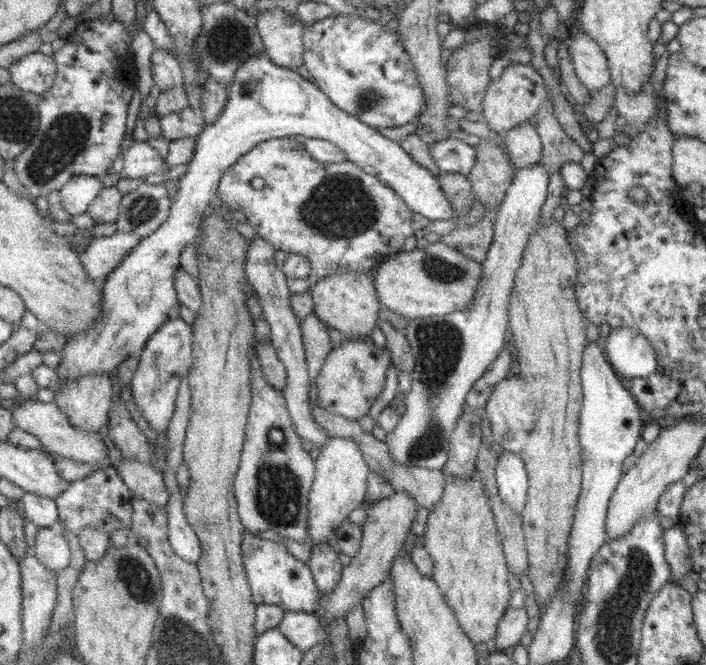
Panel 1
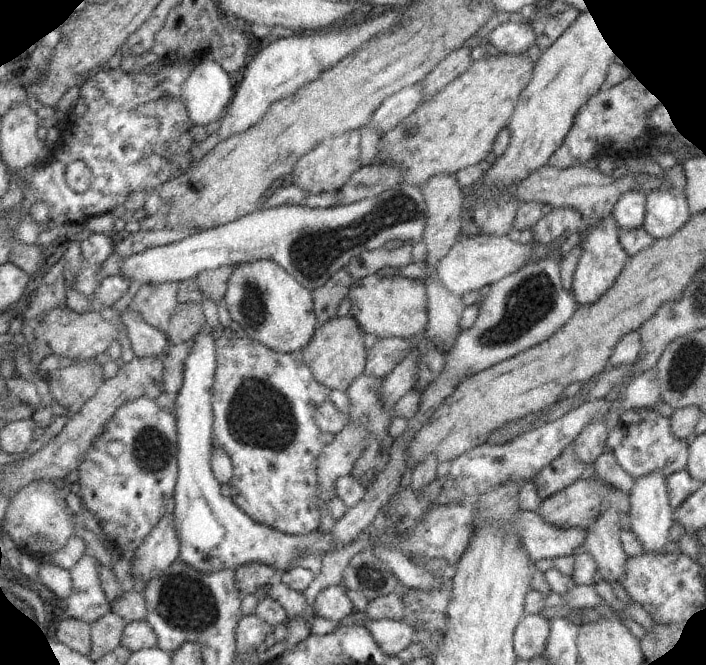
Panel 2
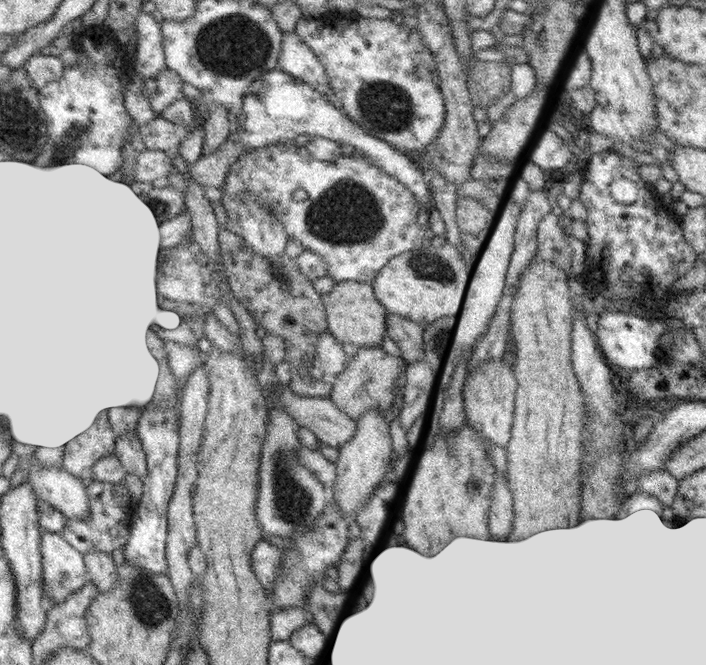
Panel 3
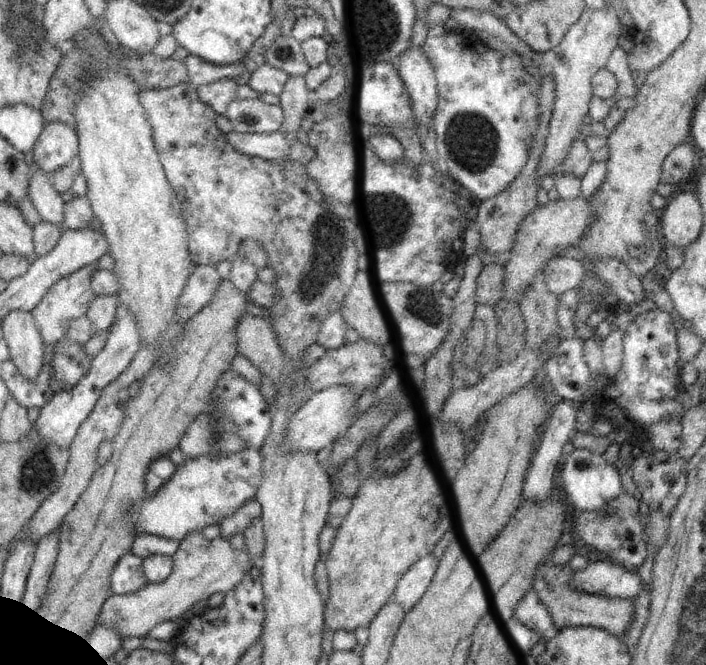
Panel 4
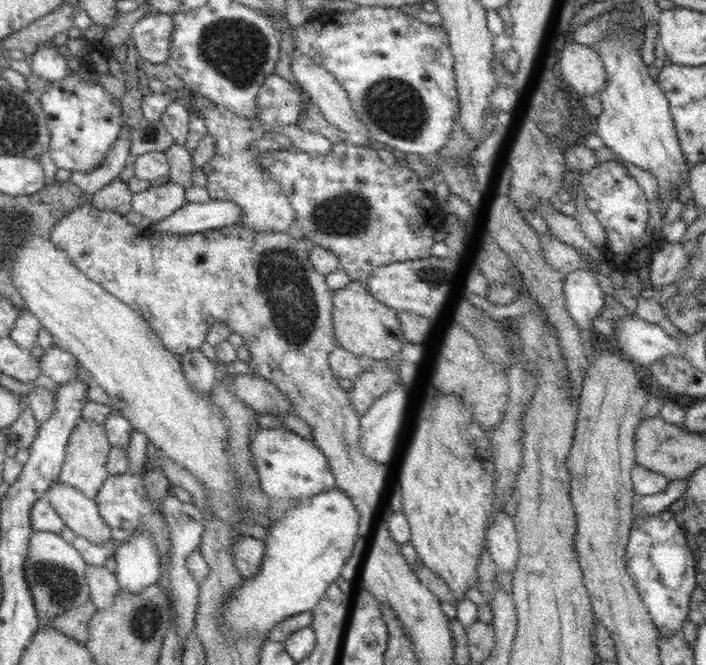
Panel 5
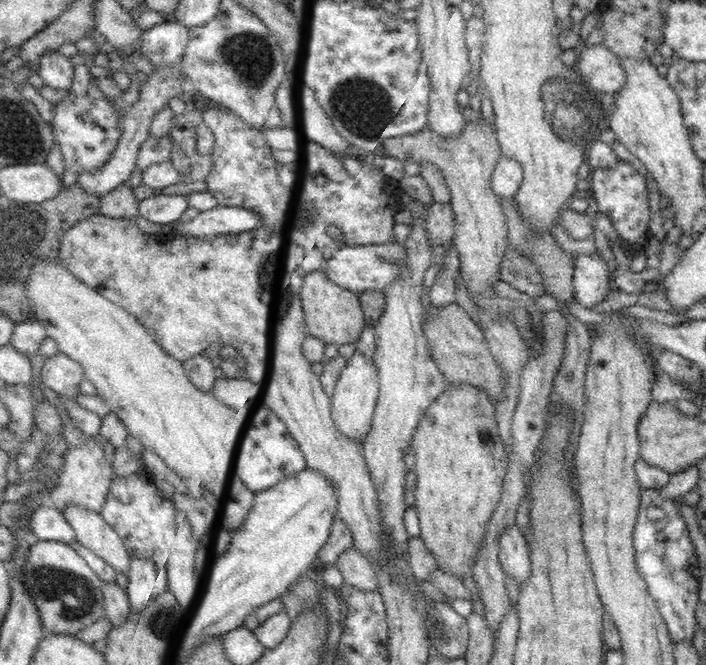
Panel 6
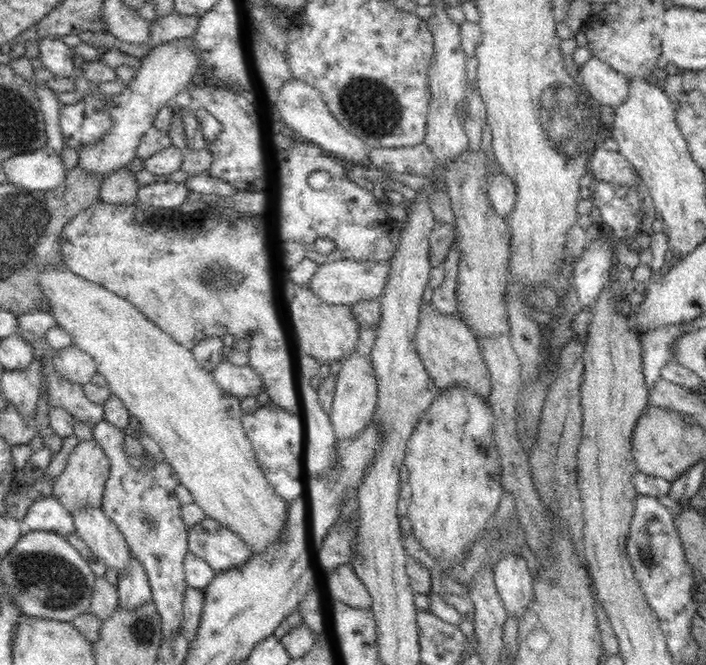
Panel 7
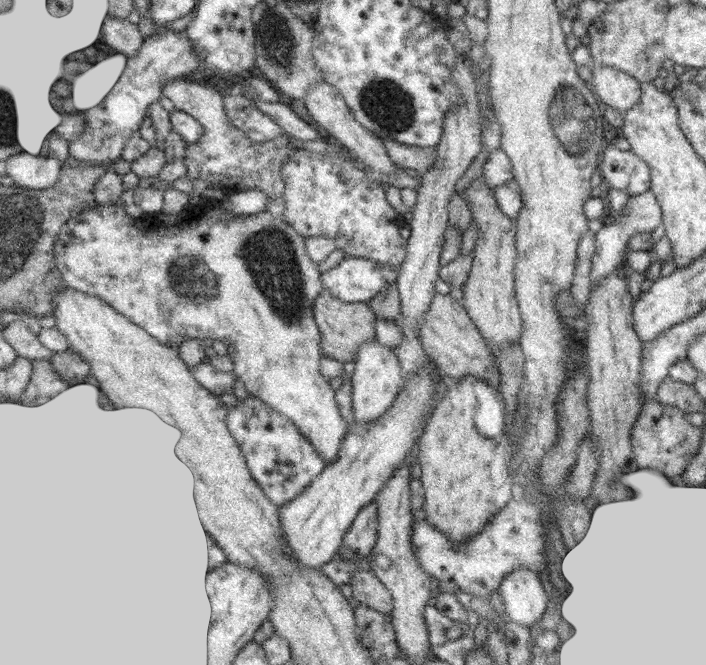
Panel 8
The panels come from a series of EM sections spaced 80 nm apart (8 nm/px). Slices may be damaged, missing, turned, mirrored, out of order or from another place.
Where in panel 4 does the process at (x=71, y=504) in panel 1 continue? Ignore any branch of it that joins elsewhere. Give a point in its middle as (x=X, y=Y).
(x=34, y=394)

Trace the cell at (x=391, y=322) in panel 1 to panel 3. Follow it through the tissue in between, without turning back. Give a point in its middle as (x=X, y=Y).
(x=408, y=336)

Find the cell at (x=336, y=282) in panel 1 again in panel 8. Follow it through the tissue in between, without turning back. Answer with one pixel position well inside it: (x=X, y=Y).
(x=343, y=327)

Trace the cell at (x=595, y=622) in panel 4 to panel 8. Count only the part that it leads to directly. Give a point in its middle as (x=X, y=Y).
(x=663, y=441)

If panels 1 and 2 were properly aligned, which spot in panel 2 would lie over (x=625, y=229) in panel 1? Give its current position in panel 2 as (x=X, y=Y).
(x=113, y=168)

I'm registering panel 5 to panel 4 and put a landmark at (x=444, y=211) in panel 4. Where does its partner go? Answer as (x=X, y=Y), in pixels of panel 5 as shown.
(x=403, y=182)

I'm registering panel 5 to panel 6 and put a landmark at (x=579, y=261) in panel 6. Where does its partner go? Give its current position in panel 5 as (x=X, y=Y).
(x=571, y=266)

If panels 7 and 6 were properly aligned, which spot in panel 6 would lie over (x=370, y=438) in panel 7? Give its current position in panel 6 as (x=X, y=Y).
(x=375, y=425)

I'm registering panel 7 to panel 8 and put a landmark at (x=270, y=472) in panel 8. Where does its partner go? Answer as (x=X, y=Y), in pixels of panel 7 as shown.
(x=285, y=470)

